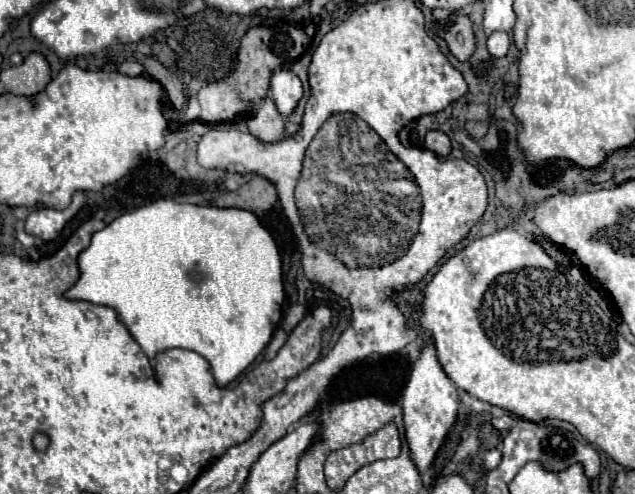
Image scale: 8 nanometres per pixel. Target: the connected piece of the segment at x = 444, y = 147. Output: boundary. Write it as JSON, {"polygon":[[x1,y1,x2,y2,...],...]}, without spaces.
{"polygon":[[432,130,432,132,426,134,424,146,426,146,428,150,432,150,434,154,438,154,438,156,448,156,448,154,452,152,450,138,448,138,444,132,438,132,438,130]]}

